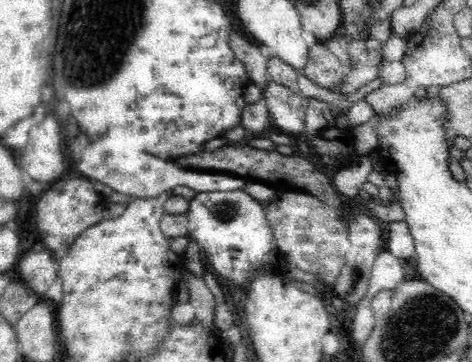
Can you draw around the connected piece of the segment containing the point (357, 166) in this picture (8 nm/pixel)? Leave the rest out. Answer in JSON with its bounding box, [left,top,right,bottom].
[333,151,381,197]

